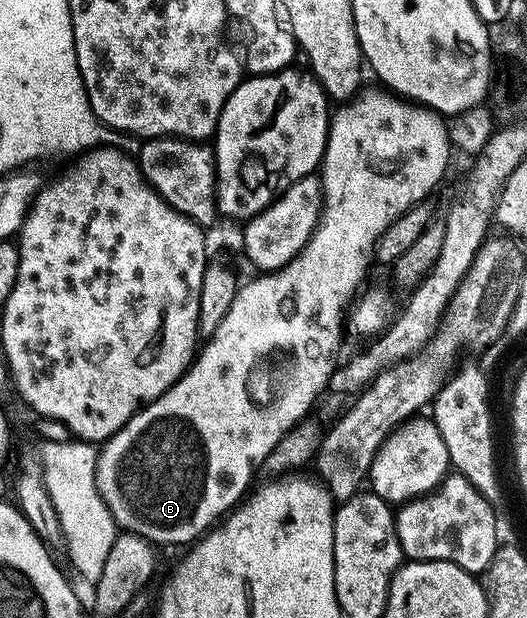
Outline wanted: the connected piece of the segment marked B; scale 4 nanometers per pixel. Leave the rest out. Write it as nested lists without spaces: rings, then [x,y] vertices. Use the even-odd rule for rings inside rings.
[[[384,90],[379,91],[368,93],[365,91],[357,95],[343,106],[337,107],[340,109],[337,112],[335,109],[331,117],[328,125],[328,145],[324,147],[322,161],[325,203],[320,221],[312,231],[308,244],[293,260],[286,262],[286,266],[277,268],[275,272],[257,275],[257,280],[252,280],[249,284],[241,283],[237,287],[236,297],[230,310],[226,310],[226,318],[222,318],[218,330],[214,330],[214,334],[207,337],[205,344],[208,345],[205,348],[203,345],[199,349],[198,355],[188,365],[188,371],[181,376],[178,382],[174,382],[174,386],[170,386],[170,390],[163,392],[154,402],[144,405],[109,440],[103,441],[96,458],[96,481],[110,514],[116,520],[117,529],[134,532],[151,540],[157,546],[163,546],[163,544],[191,545],[197,538],[203,537],[221,517],[232,512],[245,499],[246,493],[253,487],[251,486],[252,479],[257,479],[260,464],[278,446],[283,436],[305,419],[304,415],[311,410],[312,403],[320,396],[320,391],[323,393],[327,389],[328,379],[334,371],[332,359],[335,358],[336,347],[340,344],[340,314],[345,313],[350,299],[357,293],[356,287],[363,282],[364,275],[368,272],[368,263],[370,265],[373,263],[376,239],[403,212],[409,212],[415,204],[425,203],[429,199],[428,195],[439,186],[440,179],[443,178],[444,171],[448,168],[450,145],[445,117],[441,113],[433,112],[432,109],[419,104],[413,104],[395,94],[389,94]]]

